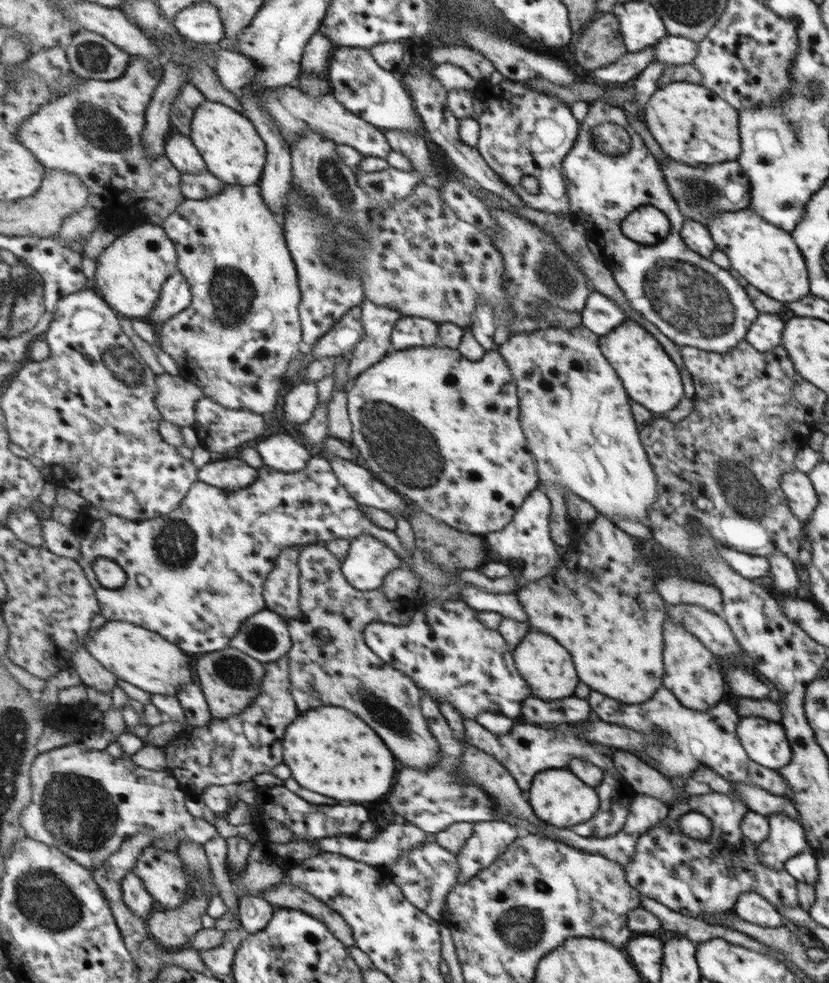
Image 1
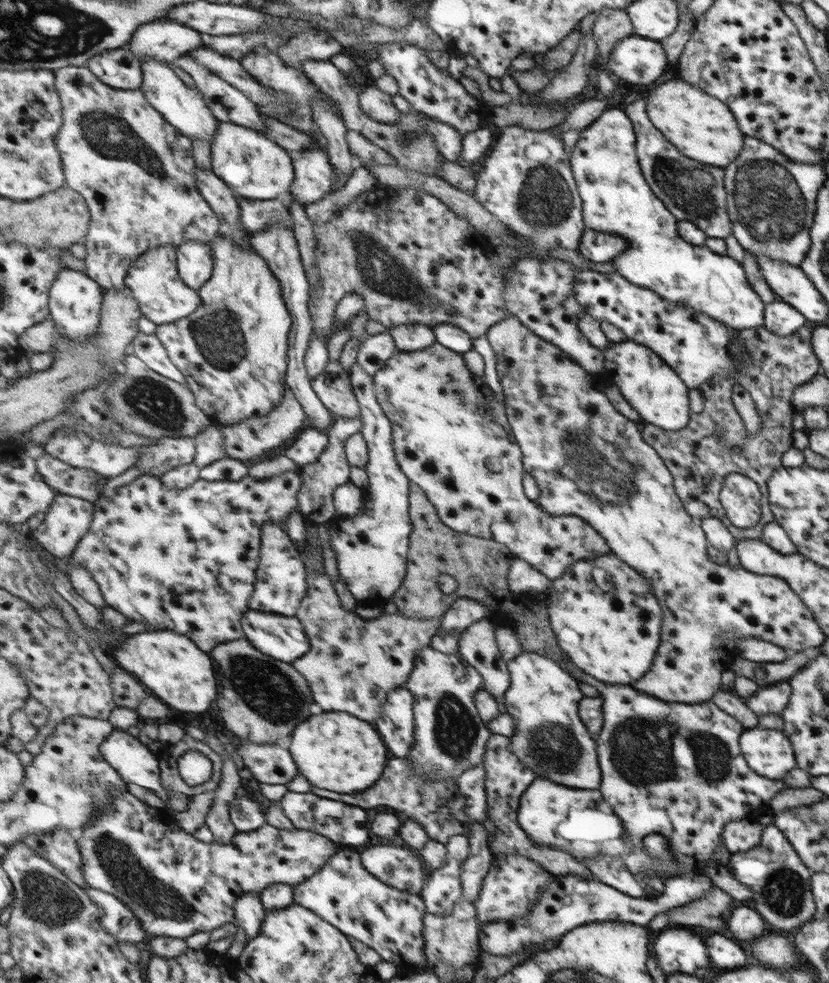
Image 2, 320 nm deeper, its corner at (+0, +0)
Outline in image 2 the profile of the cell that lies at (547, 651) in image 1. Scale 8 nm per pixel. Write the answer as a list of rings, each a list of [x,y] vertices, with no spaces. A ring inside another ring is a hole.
[[[525,651],[511,660],[508,668],[511,686],[506,690],[503,705],[516,723],[516,735],[511,737],[513,751],[527,768],[534,769],[539,779],[549,778],[575,789],[598,790],[601,787],[598,742],[579,716],[579,702],[583,700],[579,682],[559,662],[541,653]]]

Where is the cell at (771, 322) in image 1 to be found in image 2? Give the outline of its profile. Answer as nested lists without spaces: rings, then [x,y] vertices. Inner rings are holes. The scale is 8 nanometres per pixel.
[[[776,300],[765,306],[765,322],[762,326],[779,336],[787,336],[803,327],[805,321],[802,313]]]

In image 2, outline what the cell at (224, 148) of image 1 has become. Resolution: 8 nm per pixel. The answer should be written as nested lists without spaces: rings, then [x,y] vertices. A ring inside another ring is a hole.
[[[220,121],[217,136],[212,143],[212,155],[212,170],[215,175],[237,196],[273,202],[282,195],[290,194],[290,189],[294,185],[294,160],[287,154],[287,149],[277,144],[267,134],[241,124]]]

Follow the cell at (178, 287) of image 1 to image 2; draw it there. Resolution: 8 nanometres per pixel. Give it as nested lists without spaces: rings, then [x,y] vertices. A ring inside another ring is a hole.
[[[187,240],[178,249],[178,269],[187,286],[199,290],[213,275],[215,259],[207,243]]]

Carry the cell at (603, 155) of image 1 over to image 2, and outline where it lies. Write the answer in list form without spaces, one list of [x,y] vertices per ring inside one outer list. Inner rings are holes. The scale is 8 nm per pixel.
[[[612,106],[603,110],[603,112],[599,115],[599,118],[595,120],[591,126],[588,126],[585,128],[585,130],[580,132],[577,146],[575,146],[573,152],[571,152],[574,178],[578,184],[579,196],[581,196],[583,200],[586,229],[592,229],[597,232],[611,234],[611,236],[619,236],[619,238],[623,238],[623,240],[627,240],[628,242],[628,246],[625,247],[625,250],[619,256],[616,256],[613,260],[611,260],[612,265],[616,269],[615,272],[619,273],[621,276],[626,277],[626,279],[630,281],[631,284],[636,284],[640,287],[651,289],[653,292],[656,292],[659,297],[662,297],[663,300],[667,300],[667,302],[671,302],[671,304],[685,306],[687,308],[691,308],[691,310],[702,312],[710,319],[719,321],[721,324],[724,324],[727,327],[731,327],[736,331],[753,330],[754,328],[761,327],[765,322],[765,305],[760,302],[757,294],[755,294],[753,289],[750,288],[750,284],[745,278],[744,270],[742,269],[740,263],[733,260],[733,258],[726,254],[720,255],[719,253],[711,252],[711,249],[708,249],[704,244],[701,246],[692,245],[686,241],[683,241],[682,238],[678,236],[678,220],[672,213],[663,207],[661,200],[657,199],[655,195],[653,195],[653,192],[651,192],[649,186],[647,186],[647,183],[645,183],[645,180],[643,179],[639,169],[638,158],[635,158],[636,152],[637,135],[634,132],[633,122],[630,120],[630,117],[626,115],[626,113],[621,112],[621,110],[617,110],[617,107]]]

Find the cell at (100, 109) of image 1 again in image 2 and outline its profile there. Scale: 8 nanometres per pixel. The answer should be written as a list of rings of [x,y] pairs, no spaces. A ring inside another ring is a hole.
[[[87,65],[57,70],[56,84],[62,97],[64,123],[58,134],[66,185],[79,192],[93,212],[86,237],[87,274],[103,288],[123,288],[126,273],[134,262],[152,248],[177,247],[187,240],[211,244],[220,235],[222,217],[211,208],[198,186],[198,164],[192,139],[185,136],[166,117],[149,104],[139,90],[119,90],[105,84]]]

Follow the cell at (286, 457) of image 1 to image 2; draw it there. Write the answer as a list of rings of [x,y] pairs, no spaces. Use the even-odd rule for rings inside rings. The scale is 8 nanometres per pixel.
[[[307,425],[282,454],[297,462],[302,468],[305,465],[317,463],[327,451],[329,444],[329,436],[323,431]]]

